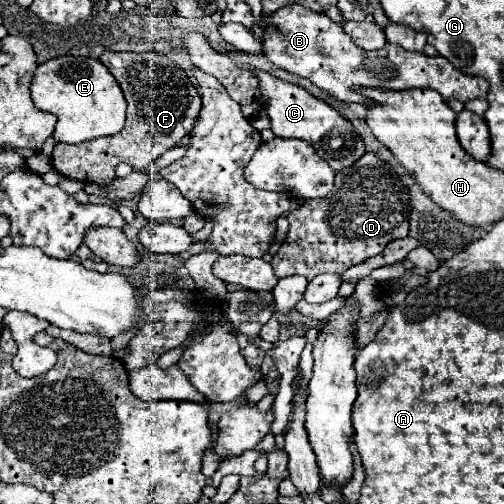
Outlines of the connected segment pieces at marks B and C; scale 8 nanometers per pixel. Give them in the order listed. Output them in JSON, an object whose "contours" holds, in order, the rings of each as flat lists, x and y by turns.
{"contours":[[[290,5,274,11,270,17,262,17,258,23,264,29,262,49,270,63,300,77,310,79,316,87,328,91,332,97,344,103,368,103,358,87,380,87,380,89,414,89,430,87,436,89,444,99,460,97,460,101,486,99,488,81,484,77,466,75,456,69,448,59,436,55,426,57,424,53,406,51,400,45,386,43,380,51,364,51,352,43,344,33,342,23,332,21,324,13,312,13,302,5]],[[256,69,256,75,260,81,261,93,264,95,264,107,270,115,272,131,276,133,276,137,308,141,316,149,316,153,320,153,320,157,324,157,324,161,328,161,328,165,334,171,340,171,340,169,356,163,366,153,366,145,364,145,362,137,354,131,352,123,346,117,342,117,334,107,316,99,306,89,280,81,280,79,272,77,270,73]]]}

